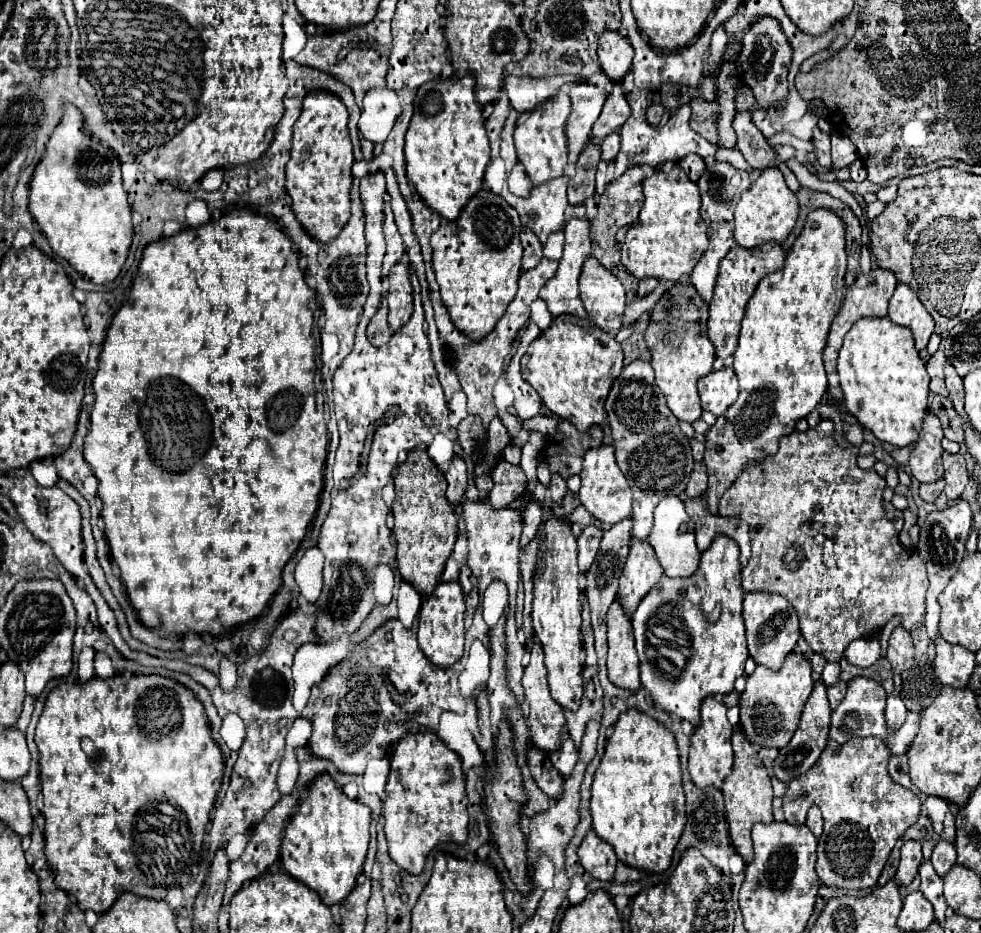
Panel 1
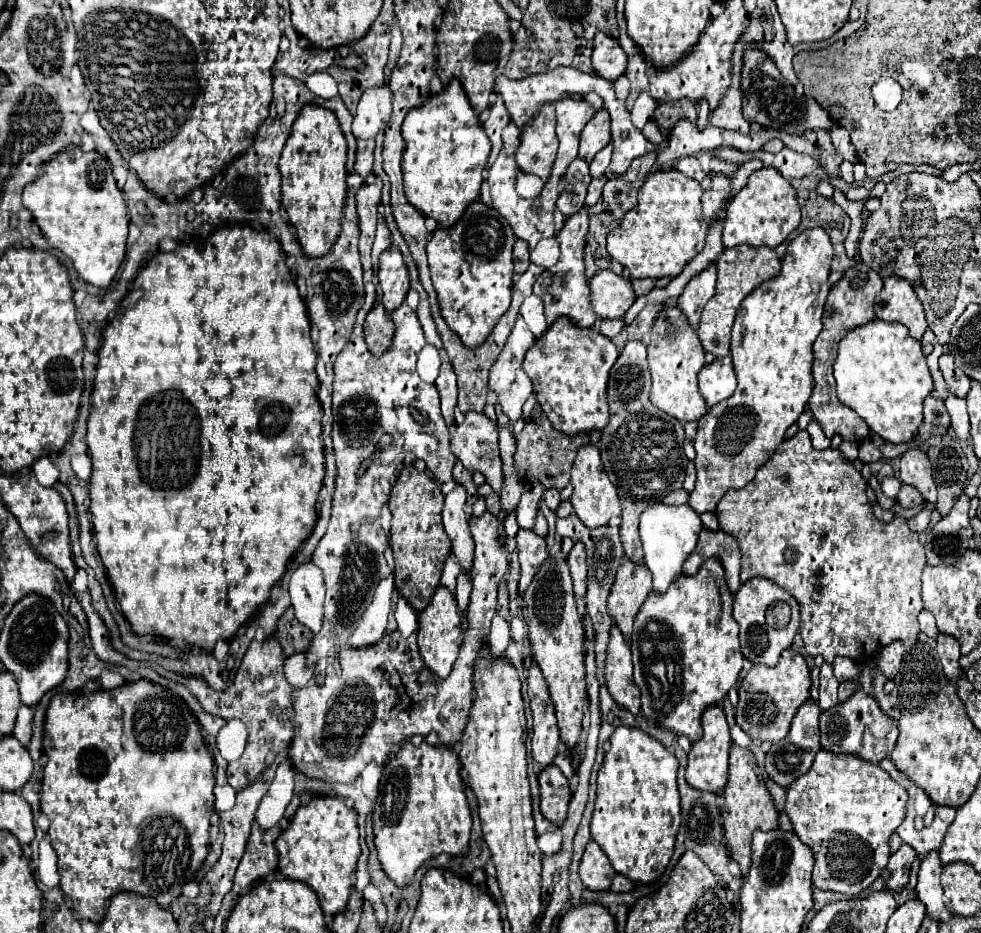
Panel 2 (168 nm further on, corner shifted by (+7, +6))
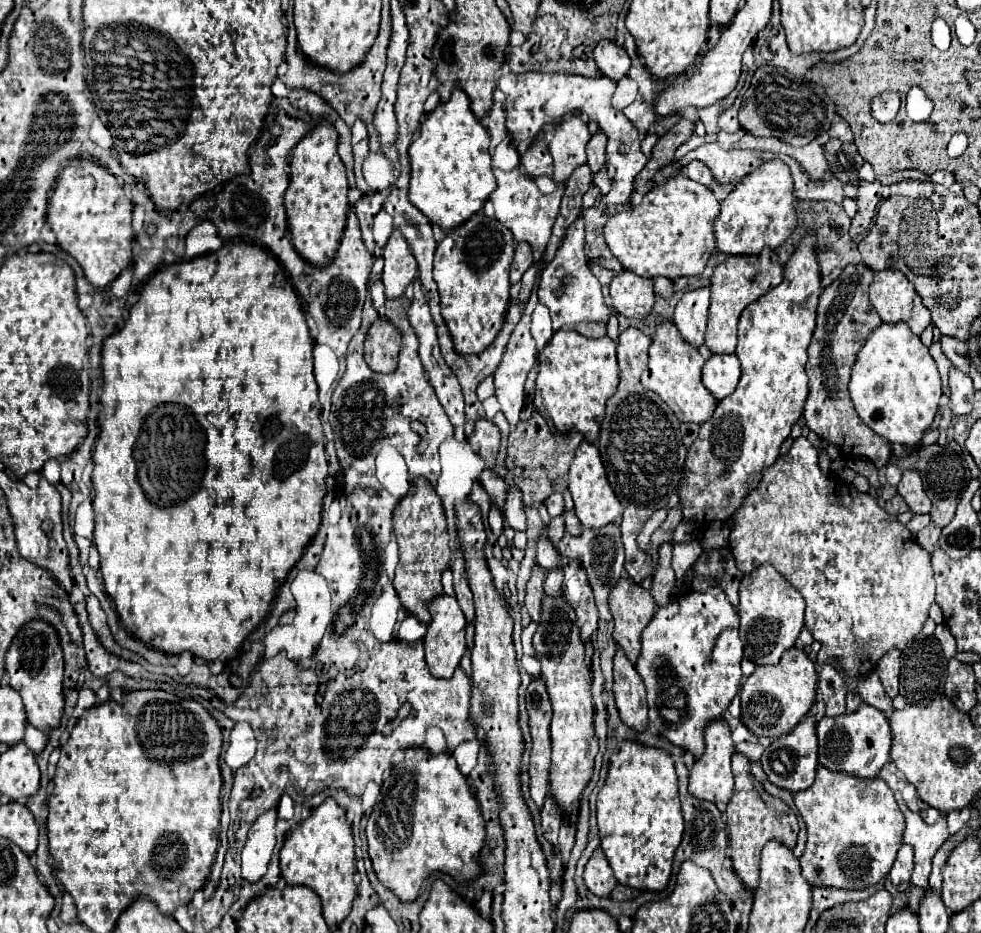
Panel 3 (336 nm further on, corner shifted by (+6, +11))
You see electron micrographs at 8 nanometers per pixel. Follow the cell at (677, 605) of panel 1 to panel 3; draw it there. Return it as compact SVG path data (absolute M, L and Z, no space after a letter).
M711 585L707 591L699 593L693 589L685 589L675 595L667 607L659 607L641 635L641 655L637 659L637 671L647 689L649 703L649 723L669 739L673 745L679 745L699 757L705 749L703 729L711 719L721 717L735 693L741 687L741 659L743 645L739 639L739 617L723 589Z

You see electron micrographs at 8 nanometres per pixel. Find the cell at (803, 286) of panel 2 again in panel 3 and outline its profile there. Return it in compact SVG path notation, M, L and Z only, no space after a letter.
M807 233L791 259L785 265L781 285L767 291L763 297L747 305L739 317L739 343L735 355L741 361L741 379L733 395L719 401L715 413L709 421L701 423L699 437L689 447L685 471L687 485L683 485L679 497L683 503L683 517L697 517L699 527L711 521L727 521L741 505L745 493L757 487L761 481L761 471L773 465L779 457L781 443L789 437L793 423L799 421L805 399L807 399L807 347L813 337L815 317L817 317L817 301L821 295L821 267L817 263L817 233Z

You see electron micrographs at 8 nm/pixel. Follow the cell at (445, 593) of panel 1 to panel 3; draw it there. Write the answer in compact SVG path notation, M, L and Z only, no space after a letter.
M437 595L429 603L429 613L431 613L431 623L427 627L425 635L425 661L429 665L429 671L435 677L447 679L453 675L455 667L459 665L463 653L465 653L465 615L461 613L461 607L457 605L457 599L451 595Z

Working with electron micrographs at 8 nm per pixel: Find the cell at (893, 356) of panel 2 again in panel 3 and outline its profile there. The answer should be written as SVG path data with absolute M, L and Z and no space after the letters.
M881 323L863 343L851 367L851 401L865 425L891 443L917 445L933 423L941 397L941 379L929 349L905 323Z

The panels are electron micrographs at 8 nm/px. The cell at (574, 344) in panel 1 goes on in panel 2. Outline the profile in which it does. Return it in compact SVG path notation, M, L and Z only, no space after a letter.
M558 318L542 338L534 342L534 346L526 352L524 370L534 382L534 392L538 398L538 404L542 412L550 418L554 430L560 430L562 434L576 436L580 432L592 432L602 430L608 424L608 374L612 364L618 358L618 350L612 344L610 338L602 336L594 328L578 328L568 318Z

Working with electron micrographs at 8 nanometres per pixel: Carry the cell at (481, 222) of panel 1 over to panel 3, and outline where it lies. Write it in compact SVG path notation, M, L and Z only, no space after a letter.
M479 211L463 225L451 229L435 249L433 277L437 281L441 295L441 313L451 331L455 349L463 355L485 351L493 343L497 331L503 325L503 317L509 307L509 269L513 261L513 243L513 233L501 221L497 221L495 217L487 217Z

